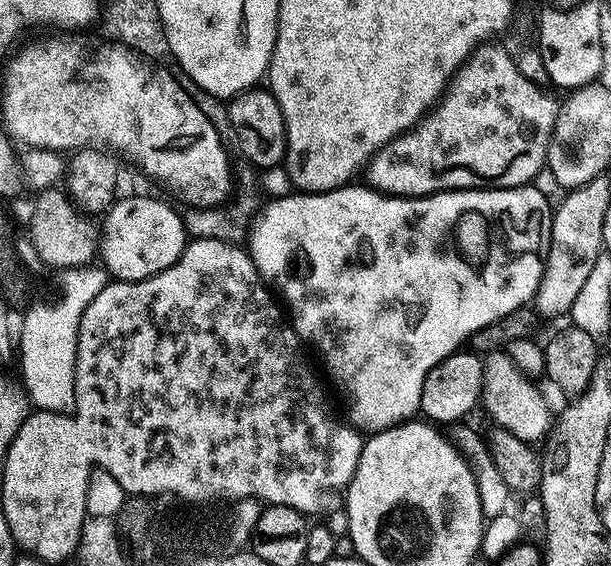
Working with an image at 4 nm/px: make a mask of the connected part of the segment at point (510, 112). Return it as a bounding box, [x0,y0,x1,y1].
[367,41,558,197]

